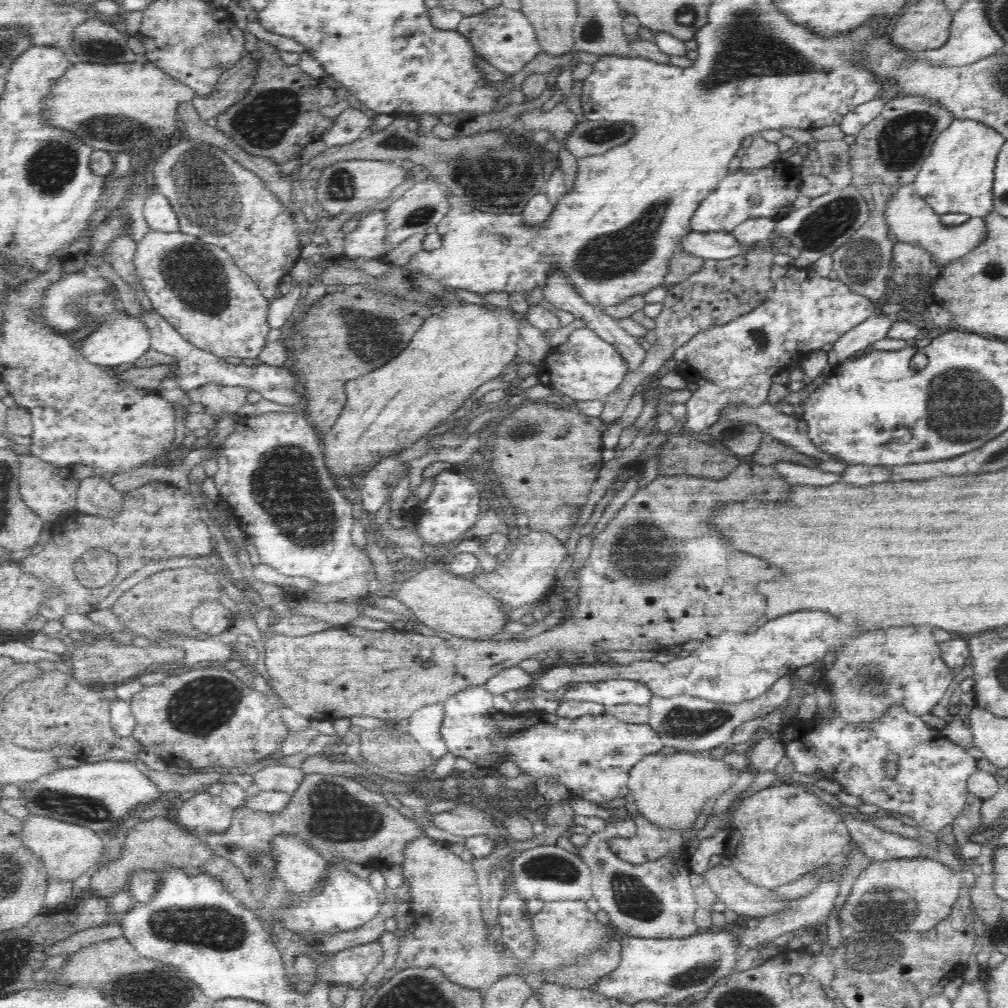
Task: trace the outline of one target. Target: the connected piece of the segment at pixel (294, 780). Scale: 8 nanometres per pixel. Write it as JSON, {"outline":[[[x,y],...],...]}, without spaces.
{"outline":[[[273,765],[262,768],[253,774],[253,784],[262,792],[292,793],[305,777],[304,772],[288,765]]]}

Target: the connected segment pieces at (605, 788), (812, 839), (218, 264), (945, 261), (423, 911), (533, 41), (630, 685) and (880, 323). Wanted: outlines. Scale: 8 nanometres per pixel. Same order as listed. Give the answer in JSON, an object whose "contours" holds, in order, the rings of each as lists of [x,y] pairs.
{"contours":[[[[484,685],[469,687],[467,690],[450,696],[444,702],[444,718],[440,726],[440,735],[446,741],[448,751],[456,757],[468,759],[470,763],[488,763],[498,766],[507,761],[514,761],[522,773],[531,776],[532,780],[554,779],[558,784],[569,788],[573,798],[581,798],[594,804],[605,803],[613,798],[625,797],[630,793],[628,772],[644,756],[661,753],[664,744],[648,724],[628,724],[620,722],[615,716],[586,715],[578,718],[562,718],[556,713],[535,709],[528,715],[505,714],[493,705],[493,695],[484,689]]],[[[778,782],[741,800],[733,812],[732,828],[728,833],[727,846],[722,855],[730,858],[731,867],[750,884],[767,889],[790,884],[807,872],[831,862],[833,857],[842,855],[848,842],[852,841],[852,834],[844,819],[828,803],[804,790],[799,784]]],[[[150,230],[137,242],[133,264],[140,279],[140,287],[146,291],[153,310],[172,323],[180,335],[196,348],[223,359],[228,356],[254,359],[268,344],[265,341],[271,328],[268,324],[271,300],[262,296],[254,282],[236,267],[232,257],[223,248],[180,230]]],[[[913,183],[902,185],[894,191],[890,204],[883,212],[889,232],[897,236],[899,241],[906,241],[912,245],[918,245],[928,251],[941,267],[946,267],[954,259],[972,252],[976,246],[980,246],[986,240],[986,223],[980,217],[970,217],[964,224],[954,227],[946,227],[941,223],[940,215],[934,212],[924,198],[917,194]]],[[[422,836],[406,844],[404,862],[401,867],[405,882],[409,885],[410,895],[412,895],[409,912],[413,914],[415,927],[414,930],[406,931],[404,936],[399,938],[394,972],[408,970],[408,968],[437,968],[450,982],[464,988],[481,990],[486,986],[492,986],[504,974],[521,976],[527,971],[524,963],[512,957],[500,940],[488,939],[492,929],[484,924],[480,889],[478,889],[476,872],[472,870],[472,863],[464,862],[456,856],[447,843]]],[[[502,5],[475,15],[465,16],[456,31],[468,37],[478,56],[506,75],[518,72],[541,49],[535,35],[535,28],[528,17],[521,10],[509,9]]],[[[608,680],[596,683],[574,683],[561,700],[592,701],[605,708],[618,704],[648,704],[654,693],[646,684],[634,680]]],[[[878,311],[874,316],[841,336],[833,343],[833,348],[827,352],[829,370],[834,370],[842,361],[861,354],[874,342],[886,338],[891,324],[892,320],[888,315]]]]}

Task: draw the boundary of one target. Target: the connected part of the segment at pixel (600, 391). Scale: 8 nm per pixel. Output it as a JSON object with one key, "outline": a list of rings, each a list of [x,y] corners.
{"outline":[[[588,327],[574,329],[568,340],[551,349],[539,368],[537,377],[542,385],[556,388],[575,401],[604,398],[622,384],[628,365],[614,345],[602,340]]]}

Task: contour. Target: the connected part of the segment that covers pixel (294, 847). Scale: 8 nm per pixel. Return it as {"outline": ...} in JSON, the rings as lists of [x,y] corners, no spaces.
{"outline":[[[294,834],[274,836],[270,840],[270,855],[277,862],[277,876],[294,895],[316,888],[326,870],[327,860]]]}

